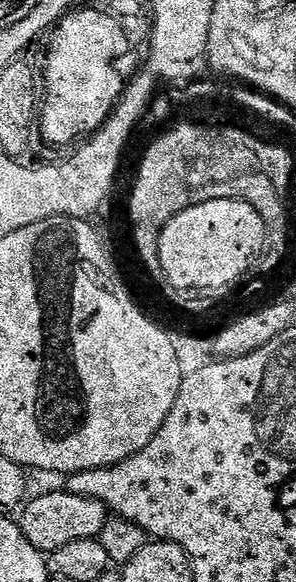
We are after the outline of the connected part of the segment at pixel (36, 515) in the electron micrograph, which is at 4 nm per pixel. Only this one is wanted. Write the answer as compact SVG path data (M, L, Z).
M69 490L48 492L29 500L19 507L16 523L28 542L41 552L54 551L68 539L97 539L108 521L108 509L102 501Z

